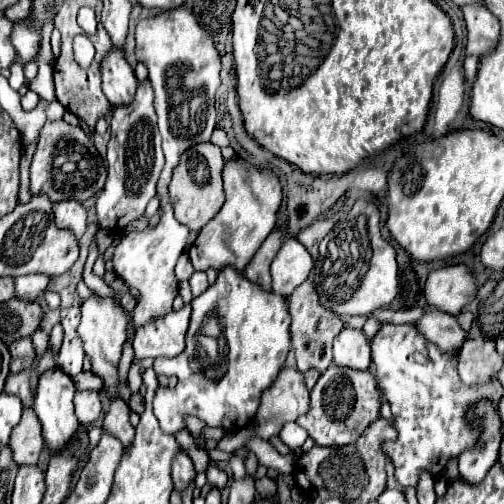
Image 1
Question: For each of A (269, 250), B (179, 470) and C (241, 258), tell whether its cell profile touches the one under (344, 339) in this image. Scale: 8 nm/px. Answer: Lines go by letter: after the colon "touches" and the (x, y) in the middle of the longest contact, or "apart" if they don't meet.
A: apart
B: apart
C: apart

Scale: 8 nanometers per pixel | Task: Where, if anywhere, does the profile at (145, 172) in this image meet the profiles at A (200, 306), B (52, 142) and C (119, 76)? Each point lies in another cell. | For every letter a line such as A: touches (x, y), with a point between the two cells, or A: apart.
A: apart
B: touches (106, 176)
C: touches (130, 99)

